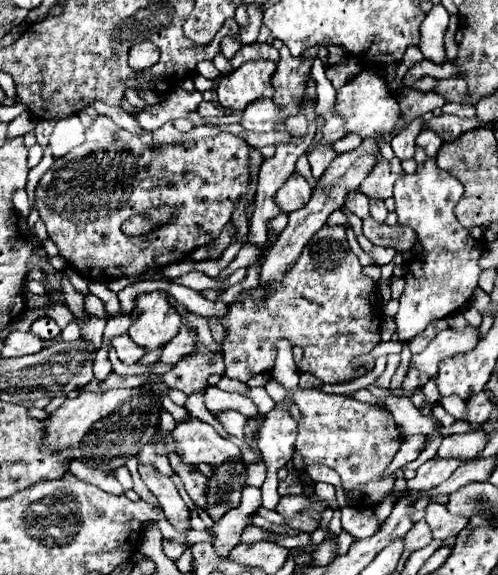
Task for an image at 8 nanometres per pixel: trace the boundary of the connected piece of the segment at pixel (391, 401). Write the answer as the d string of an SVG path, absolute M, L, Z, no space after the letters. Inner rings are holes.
M374 383L366 387L376 399L384 401L388 411L394 415L396 425L400 427L400 433L406 435L414 435L414 433L430 433L434 429L434 419L430 415L420 415L420 411L412 405L412 401L408 397L396 397L392 395L390 389L382 389L376 387Z

